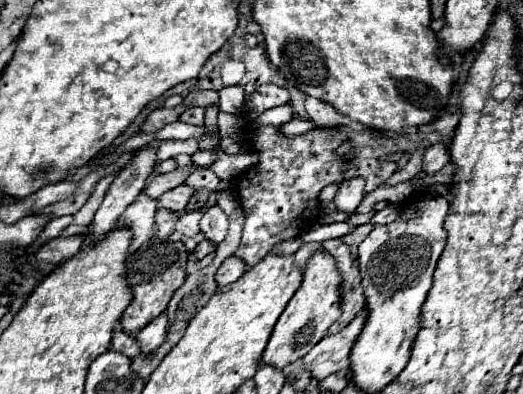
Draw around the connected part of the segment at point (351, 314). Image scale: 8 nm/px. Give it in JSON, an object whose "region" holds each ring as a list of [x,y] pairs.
{"region":[[[330,239],[322,243],[324,249],[334,257],[336,267],[342,275],[342,285],[340,285],[340,309],[342,315],[340,319],[328,329],[328,333],[338,333],[342,331],[358,313],[364,311],[366,307],[366,295],[360,285],[360,271],[358,271],[358,261],[350,257],[348,247],[342,243],[342,239]]]}

